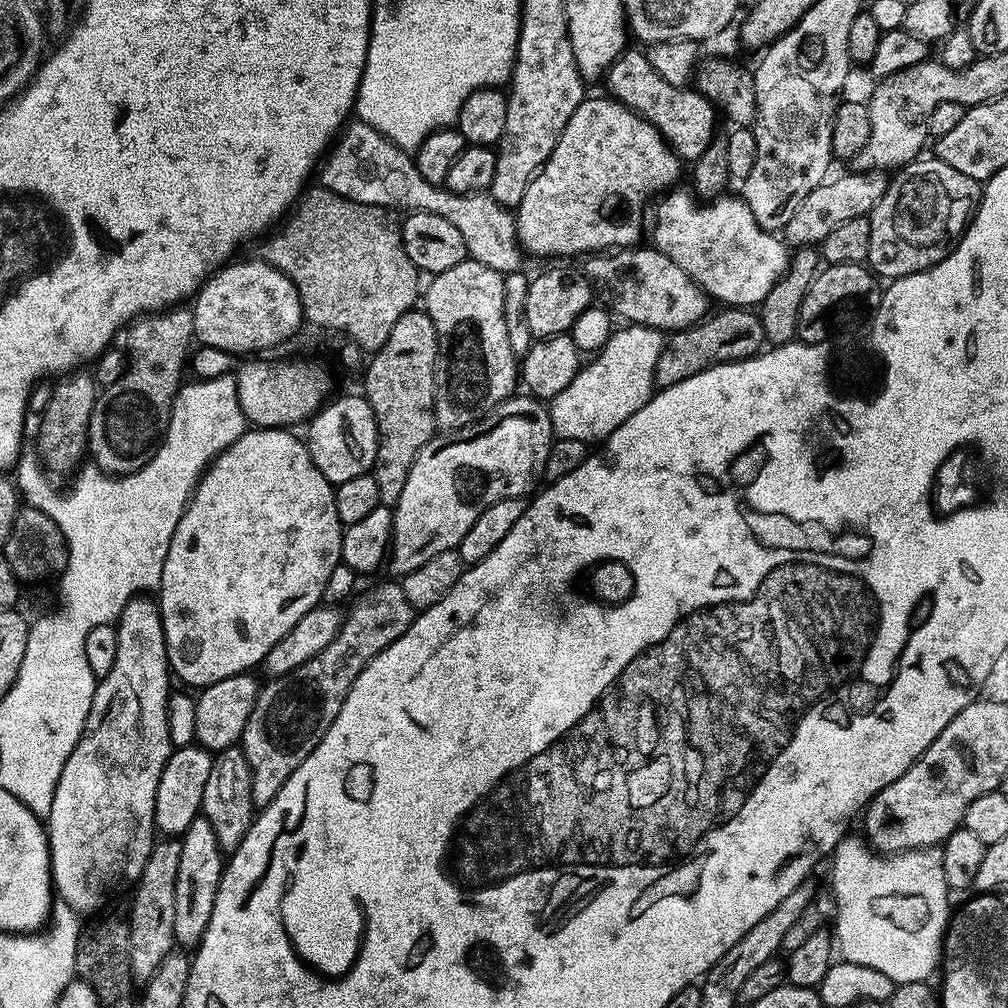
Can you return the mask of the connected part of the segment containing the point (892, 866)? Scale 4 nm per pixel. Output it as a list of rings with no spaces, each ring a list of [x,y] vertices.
[[[845,834],[836,844],[836,851],[831,857],[832,860],[832,892],[834,897],[834,921],[836,920],[836,932],[834,938],[837,949],[844,956],[860,956],[856,954],[864,954],[862,962],[869,967],[880,970],[892,979],[896,984],[905,984],[906,982],[925,982],[931,979],[934,970],[939,969],[941,960],[943,959],[943,943],[947,927],[950,923],[950,915],[952,905],[948,900],[950,889],[946,878],[942,874],[942,854],[940,848],[933,846],[931,848],[913,848],[911,852],[897,852],[895,854],[877,854],[859,835]]]

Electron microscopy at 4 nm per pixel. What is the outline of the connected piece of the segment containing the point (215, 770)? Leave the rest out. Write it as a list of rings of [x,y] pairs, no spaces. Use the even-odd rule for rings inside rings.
[[[233,746],[215,753],[210,766],[210,778],[206,781],[206,790],[202,793],[200,811],[214,826],[214,834],[218,834],[220,849],[226,854],[235,852],[237,846],[246,838],[248,828],[254,819],[254,805],[252,802],[252,771],[246,758],[244,749]]]

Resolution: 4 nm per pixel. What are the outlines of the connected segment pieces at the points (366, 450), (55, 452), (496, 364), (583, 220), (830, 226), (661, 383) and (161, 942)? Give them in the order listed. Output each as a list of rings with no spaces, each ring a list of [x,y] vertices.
[[[363,395],[340,396],[337,400],[329,399],[327,403],[310,420],[307,421],[308,436],[306,443],[314,466],[333,486],[371,473],[376,463],[378,430],[374,422],[374,410],[370,410]]]
[[[77,370],[65,375],[53,387],[50,402],[42,409],[41,416],[44,417],[40,420],[40,437],[36,444],[40,447],[38,455],[49,473],[71,473],[79,469],[82,464],[80,459],[88,452],[88,427],[90,414],[96,405],[98,387],[96,388],[95,382],[86,373],[87,371]]]
[[[465,258],[458,266],[436,273],[426,301],[436,331],[436,423],[444,430],[464,428],[518,388],[518,358],[510,350],[506,330],[504,276]]]
[[[596,96],[593,100],[592,97],[586,98],[578,110],[574,110],[550,158],[536,173],[530,186],[526,186],[526,194],[514,212],[516,233],[525,253],[580,258],[593,252],[639,245],[640,223],[644,220],[644,203],[648,196],[663,193],[672,186],[667,184],[679,178],[682,161],[664,141],[664,135],[625,104],[604,96]]]
[[[848,170],[845,176],[833,175],[819,184],[806,198],[802,198],[802,206],[794,210],[790,222],[782,230],[782,236],[792,246],[818,246],[841,222],[850,222],[850,218],[868,216],[872,208],[886,194],[889,177],[883,171],[857,172]]]
[[[724,306],[721,312],[709,314],[697,324],[682,328],[667,337],[658,366],[654,370],[656,388],[669,388],[686,378],[694,378],[702,370],[715,364],[729,364],[735,360],[745,360],[755,356],[765,347],[764,331],[759,315],[748,306]]]
[[[157,839],[150,850],[150,858],[146,858],[146,866],[134,885],[134,891],[131,893],[132,909],[126,913],[130,930],[130,964],[133,981],[146,982],[150,979],[176,944],[174,884],[178,882],[178,862],[181,861],[181,855],[182,846],[179,839]]]

